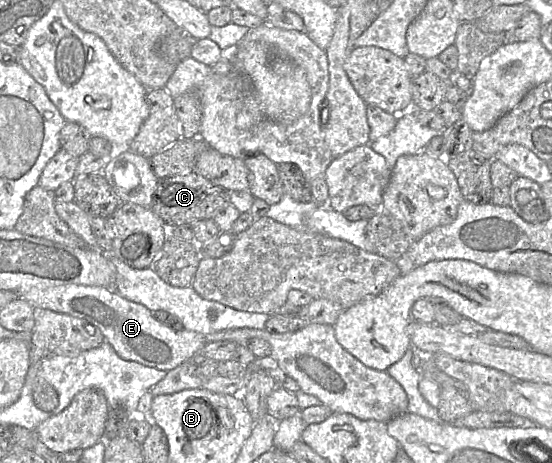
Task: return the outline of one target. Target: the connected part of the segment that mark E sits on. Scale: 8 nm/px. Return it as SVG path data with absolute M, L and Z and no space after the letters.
M77 284L52 287L34 287L27 292L16 294L33 308L50 309L87 321L97 327L117 355L126 361L168 372L180 366L207 343L205 335L181 330L174 331L155 320L151 311L143 305L121 297L114 289L91 287Z

